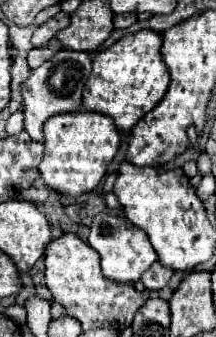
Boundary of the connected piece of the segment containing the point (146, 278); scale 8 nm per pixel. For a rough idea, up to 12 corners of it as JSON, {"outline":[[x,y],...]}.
{"outline":[[159,261],[141,277],[149,291],[163,289],[173,269]]}

